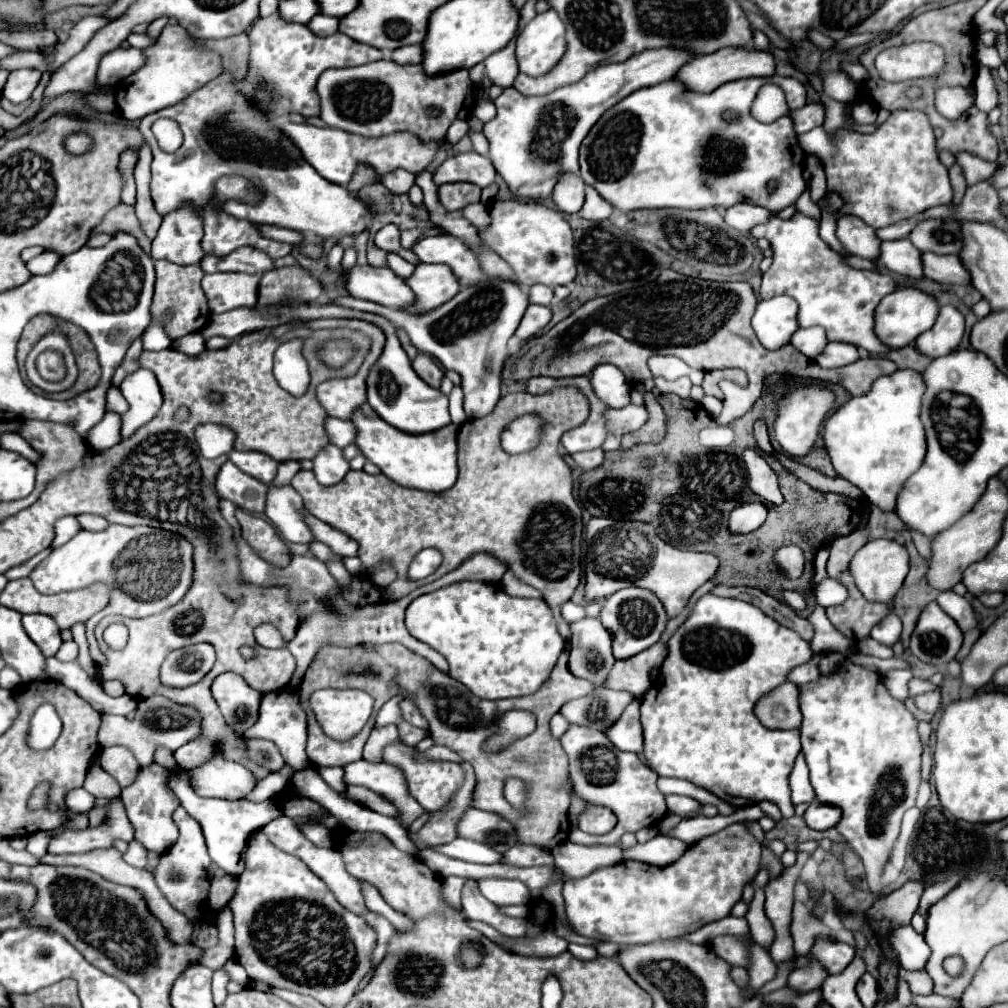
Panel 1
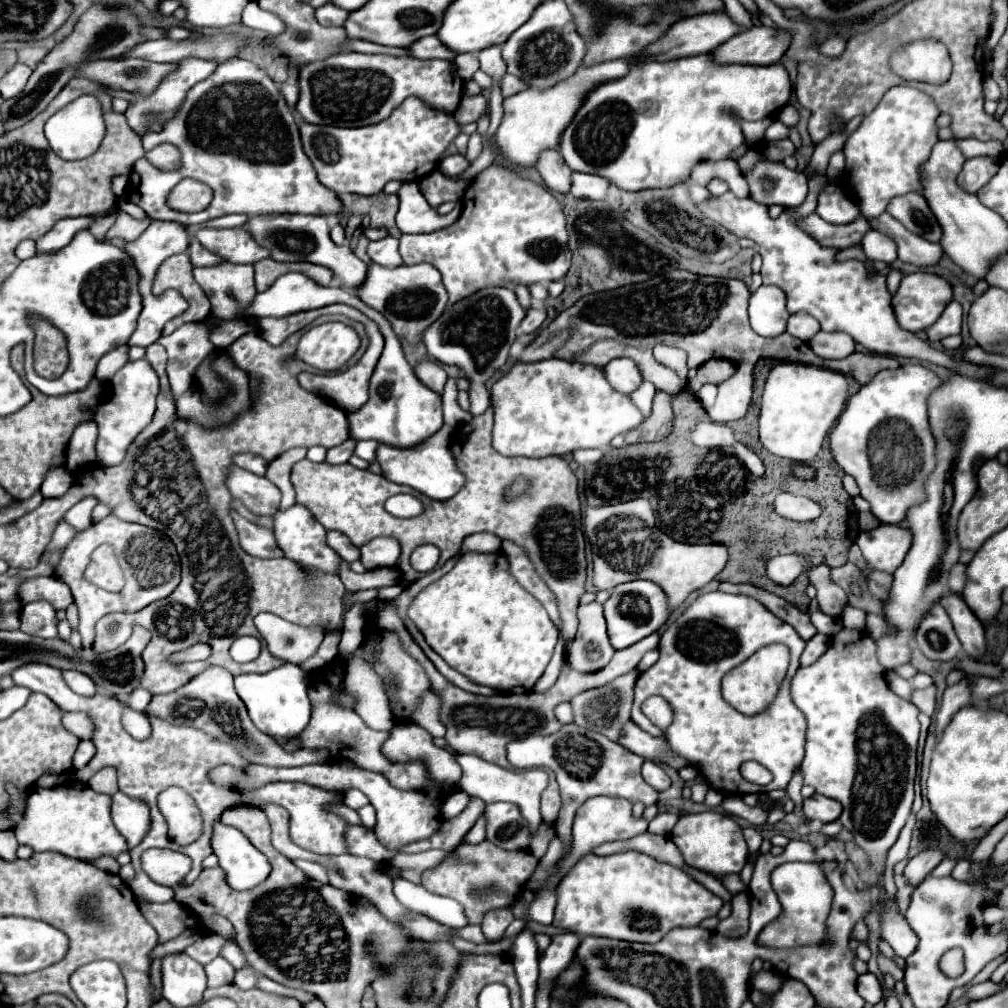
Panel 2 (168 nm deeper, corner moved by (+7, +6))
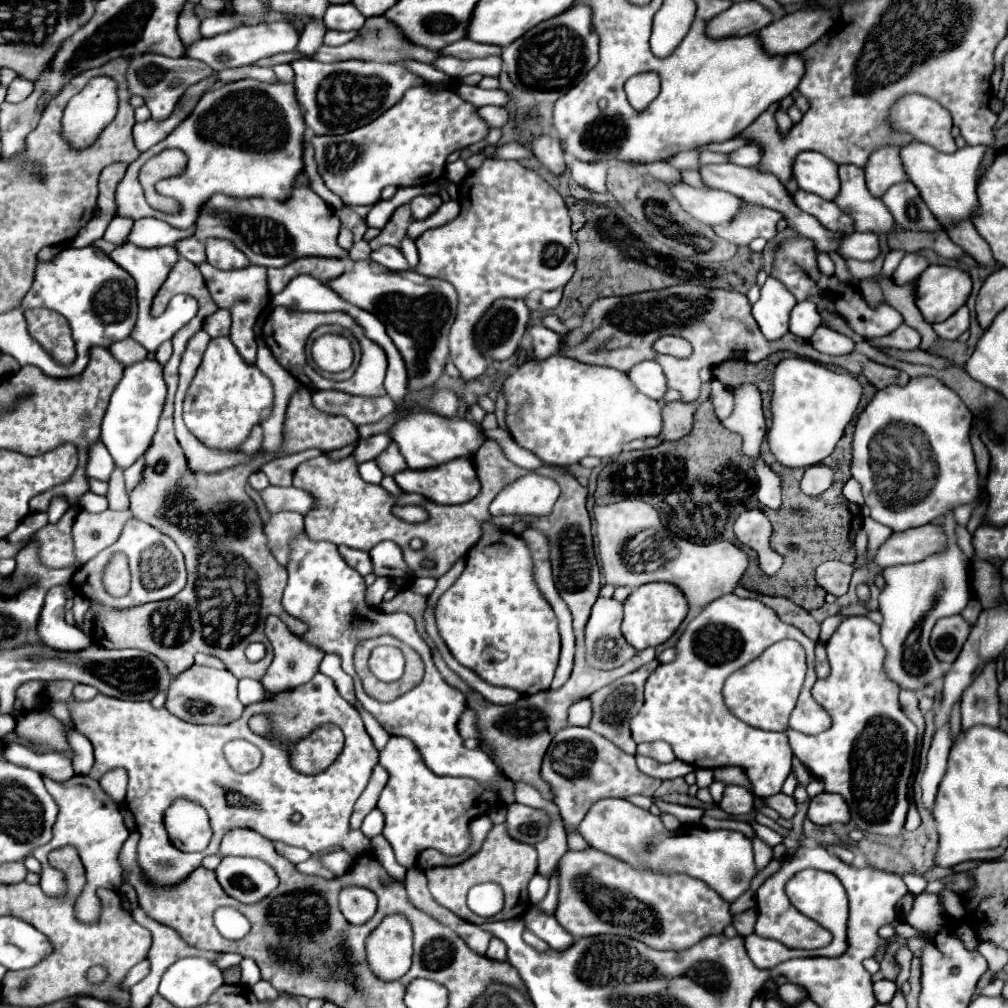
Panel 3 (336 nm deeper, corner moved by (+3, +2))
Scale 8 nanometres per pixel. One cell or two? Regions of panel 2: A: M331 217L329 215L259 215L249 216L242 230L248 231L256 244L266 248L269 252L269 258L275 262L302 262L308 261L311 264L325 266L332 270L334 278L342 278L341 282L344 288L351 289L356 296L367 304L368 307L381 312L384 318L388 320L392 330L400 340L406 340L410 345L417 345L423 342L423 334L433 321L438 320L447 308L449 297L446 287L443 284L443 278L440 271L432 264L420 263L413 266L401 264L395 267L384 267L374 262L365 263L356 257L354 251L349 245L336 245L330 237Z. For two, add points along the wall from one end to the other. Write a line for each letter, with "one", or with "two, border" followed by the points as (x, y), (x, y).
A: two, border (368, 263), (363, 281), (352, 290)

